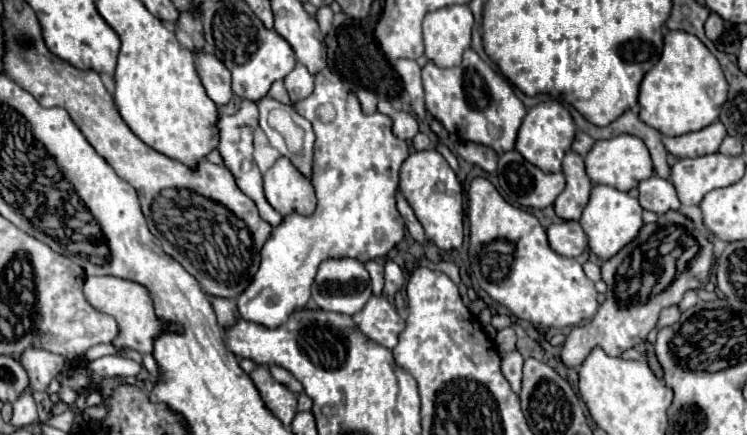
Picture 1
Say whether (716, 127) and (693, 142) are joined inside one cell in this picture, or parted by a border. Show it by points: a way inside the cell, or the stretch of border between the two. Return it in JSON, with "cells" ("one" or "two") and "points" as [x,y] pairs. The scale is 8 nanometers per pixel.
{"cells":"one","points":[[703,136]]}

